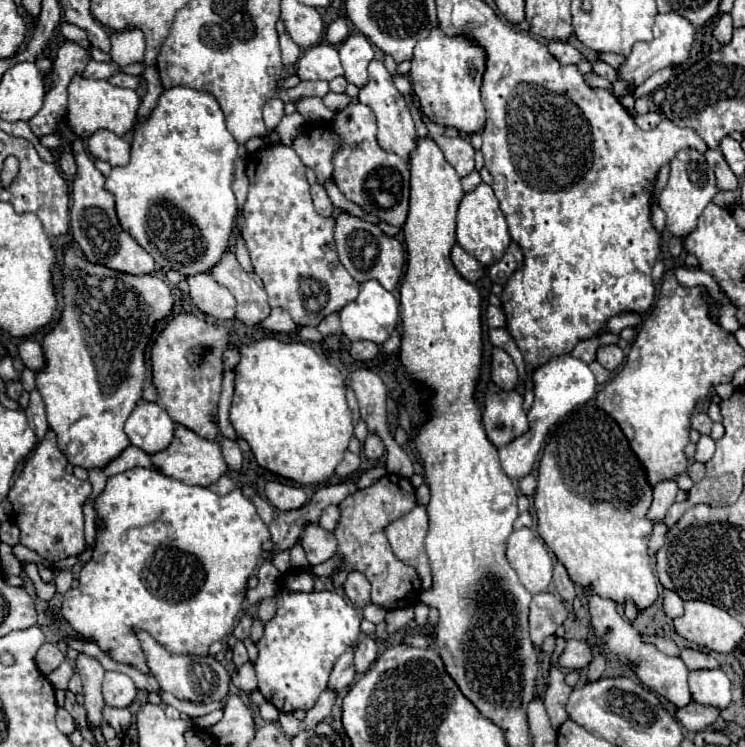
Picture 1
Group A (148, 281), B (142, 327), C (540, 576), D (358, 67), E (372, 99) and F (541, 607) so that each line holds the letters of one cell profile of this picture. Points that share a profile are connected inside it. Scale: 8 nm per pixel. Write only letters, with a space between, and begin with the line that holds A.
A B
C
D
E
F

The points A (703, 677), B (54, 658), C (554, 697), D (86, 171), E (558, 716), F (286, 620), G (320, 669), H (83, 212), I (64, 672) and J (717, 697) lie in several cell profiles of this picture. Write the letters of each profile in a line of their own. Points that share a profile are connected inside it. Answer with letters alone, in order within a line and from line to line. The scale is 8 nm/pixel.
A J
B
C E
D H
F G
I

